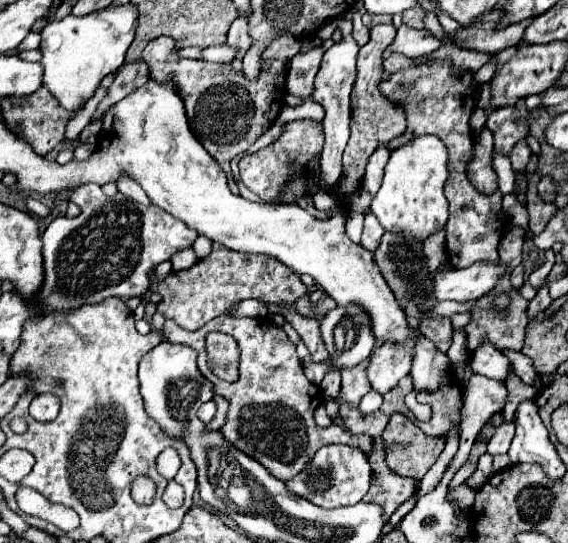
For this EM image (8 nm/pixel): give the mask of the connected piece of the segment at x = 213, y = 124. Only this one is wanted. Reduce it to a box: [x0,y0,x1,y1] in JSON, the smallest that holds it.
[142,17,300,195]

